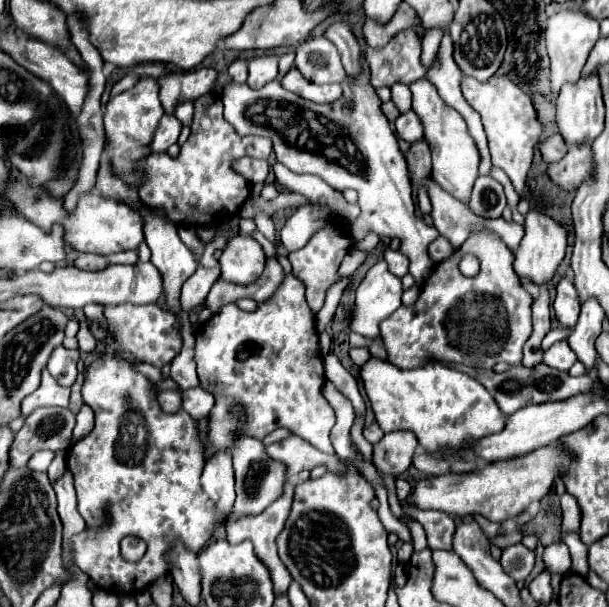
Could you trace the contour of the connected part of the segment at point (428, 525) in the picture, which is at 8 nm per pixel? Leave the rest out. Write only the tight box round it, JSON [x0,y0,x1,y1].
[399,500,455,548]

